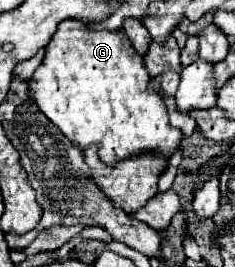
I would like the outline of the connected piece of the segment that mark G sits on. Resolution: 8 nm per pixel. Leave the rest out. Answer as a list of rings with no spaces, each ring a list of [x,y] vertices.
[[[67,19],[67,21],[59,23],[57,33],[53,35],[51,43],[49,43],[47,49],[45,49],[45,57],[43,57],[41,65],[39,65],[39,67],[35,69],[35,73],[31,75],[31,79],[29,79],[29,95],[31,95],[31,99],[37,103],[37,107],[47,115],[47,119],[49,119],[51,123],[55,123],[55,125],[61,129],[61,133],[63,133],[71,143],[79,145],[81,149],[89,147],[91,143],[101,145],[99,157],[103,159],[103,163],[115,165],[117,161],[121,161],[121,159],[125,159],[125,157],[139,155],[139,153],[145,153],[145,151],[159,151],[159,153],[163,153],[165,157],[169,157],[171,153],[175,153],[177,149],[181,149],[181,143],[183,143],[181,131],[179,131],[179,129],[173,129],[173,127],[169,125],[169,113],[167,113],[167,109],[165,109],[163,99],[161,99],[157,93],[149,93],[149,91],[147,91],[149,81],[151,81],[151,77],[149,77],[149,73],[147,73],[147,69],[145,69],[143,57],[131,47],[131,43],[129,43],[127,35],[123,33],[123,29],[119,29],[119,31],[93,31],[93,29],[89,29],[83,21]]]

